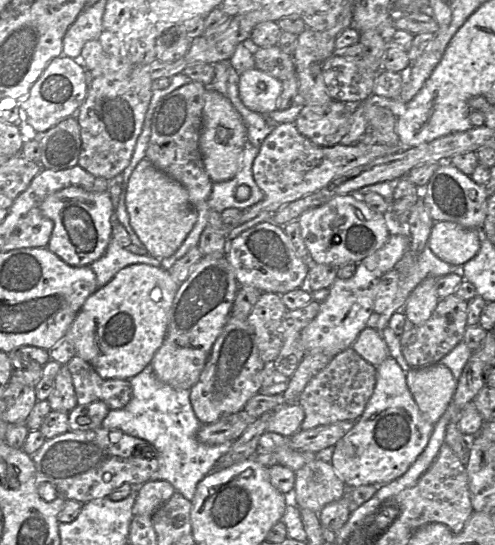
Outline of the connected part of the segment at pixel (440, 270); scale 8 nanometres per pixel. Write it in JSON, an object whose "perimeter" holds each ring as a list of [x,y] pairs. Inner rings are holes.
{"perimeter":[[[428,246],[417,256],[408,248],[394,267],[399,274],[399,286],[395,300],[382,314],[379,314],[375,328],[381,332],[387,327],[391,316],[395,312],[403,310],[410,293],[425,278],[438,278],[450,273],[459,273],[462,276],[462,268],[463,266],[441,260]]]}

